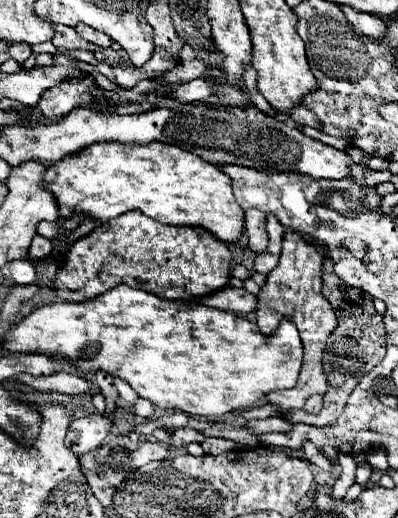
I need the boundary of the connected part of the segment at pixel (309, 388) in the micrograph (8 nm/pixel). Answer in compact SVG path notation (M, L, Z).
M287 231L283 239L279 265L267 275L267 283L261 287L261 293L259 293L259 305L255 311L257 313L255 323L259 331L265 337L269 337L277 331L279 319L291 319L297 325L297 331L301 335L303 349L305 349L305 359L303 359L297 385L287 391L271 391L267 395L267 403L271 403L279 411L279 415L287 415L293 409L301 409L311 395L315 393L323 395L327 391L327 379L323 373L321 357L325 351L327 337L337 327L337 317L329 301L321 295L321 267L323 267L323 253L317 247L305 243L295 231Z

